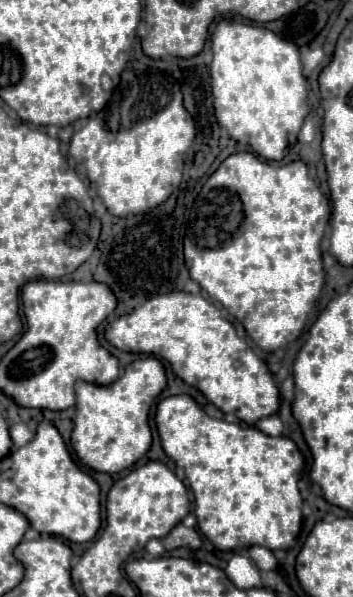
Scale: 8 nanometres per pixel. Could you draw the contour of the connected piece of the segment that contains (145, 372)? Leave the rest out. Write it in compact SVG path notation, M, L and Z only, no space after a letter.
M149 356L129 364L121 378L107 386L97 386L79 380L75 386L77 394L77 416L71 432L71 444L77 458L91 470L117 474L145 456L151 446L149 408L157 394L165 388L163 364Z

